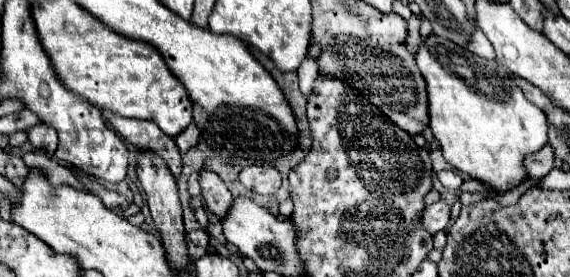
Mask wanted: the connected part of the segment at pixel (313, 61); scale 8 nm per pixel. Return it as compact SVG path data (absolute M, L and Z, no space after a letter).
M309 53L309 55L305 57L305 61L303 61L303 65L301 65L297 71L299 71L299 87L301 87L303 95L307 97L307 95L311 93L311 87L313 87L313 81L315 81L317 73L319 73L317 57Z

